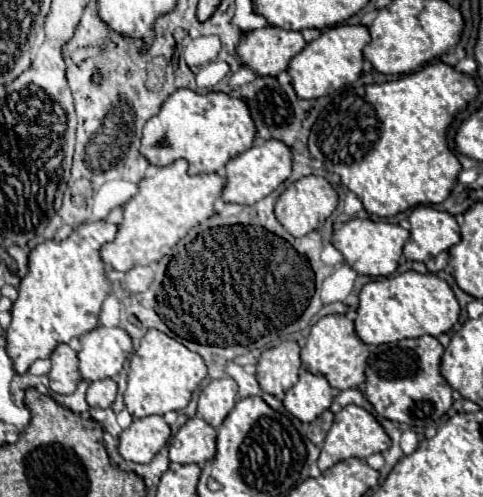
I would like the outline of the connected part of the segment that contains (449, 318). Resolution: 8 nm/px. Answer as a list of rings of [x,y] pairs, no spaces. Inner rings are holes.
[[[403,272],[391,278],[383,280],[373,280],[363,286],[359,294],[359,308],[357,308],[357,320],[355,320],[355,330],[357,336],[365,344],[385,344],[385,342],[399,342],[403,338],[419,338],[425,336],[439,336],[445,332],[451,332],[451,328],[457,324],[461,314],[461,306],[451,290],[451,286],[435,276],[435,274],[419,274],[419,272]]]

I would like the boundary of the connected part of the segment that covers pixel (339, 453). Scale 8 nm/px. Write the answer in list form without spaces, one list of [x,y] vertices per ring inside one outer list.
[[[345,406],[341,408],[341,412],[335,414],[333,426],[321,446],[321,456],[319,456],[319,468],[327,470],[331,466],[335,466],[341,460],[347,458],[367,458],[375,452],[385,452],[391,446],[391,438],[387,436],[387,432],[383,430],[383,426],[361,406]]]

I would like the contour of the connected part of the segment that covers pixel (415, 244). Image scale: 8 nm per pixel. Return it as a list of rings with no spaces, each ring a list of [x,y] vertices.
[[[417,206],[409,216],[409,224],[411,236],[403,246],[403,254],[417,262],[427,262],[461,240],[455,216],[431,206]]]

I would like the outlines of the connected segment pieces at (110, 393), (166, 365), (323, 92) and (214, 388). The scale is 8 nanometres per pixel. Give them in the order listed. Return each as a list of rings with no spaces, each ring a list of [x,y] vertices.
[[[111,378],[97,380],[89,384],[87,390],[87,404],[91,408],[111,408],[117,396],[117,382]]]
[[[149,330],[141,340],[139,350],[131,358],[125,406],[135,418],[145,418],[151,414],[163,416],[169,410],[179,412],[189,404],[193,392],[205,376],[207,366],[197,352],[187,350],[183,344],[169,338],[167,334],[161,334],[159,330]]]
[[[341,24],[325,30],[317,40],[309,42],[307,48],[289,62],[287,72],[291,74],[291,84],[297,96],[305,100],[321,98],[343,88],[345,84],[355,82],[363,74],[363,60],[365,60],[363,50],[369,42],[371,42],[369,28],[361,24],[357,26]]]
[[[229,376],[211,380],[209,386],[203,388],[199,396],[199,406],[197,414],[203,416],[205,422],[209,422],[213,428],[219,428],[223,420],[229,416],[237,402],[237,382]]]

